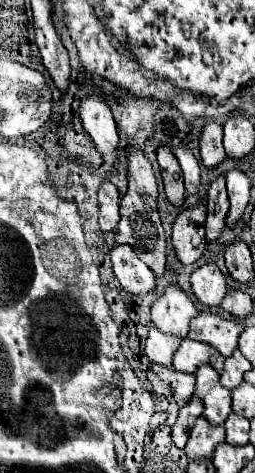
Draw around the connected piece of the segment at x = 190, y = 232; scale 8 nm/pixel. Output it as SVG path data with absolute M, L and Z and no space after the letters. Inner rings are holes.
M198 202L196 206L180 212L174 222L172 244L176 256L182 264L196 262L204 248L206 248L206 234L204 234L204 220L206 220L206 202Z

